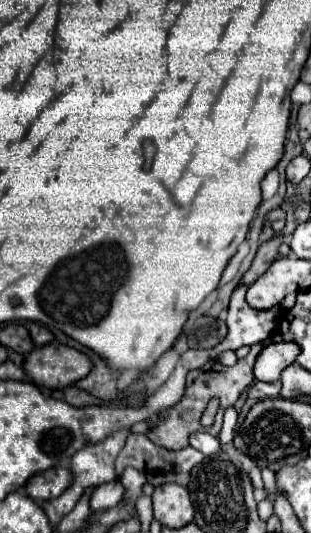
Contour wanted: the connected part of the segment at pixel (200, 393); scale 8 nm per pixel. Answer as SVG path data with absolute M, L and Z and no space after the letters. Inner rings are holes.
M263 343L251 345L249 355L247 355L245 359L239 359L237 365L233 365L233 367L225 367L225 365L221 365L221 363L217 361L217 369L215 369L215 365L207 363L207 365L203 365L203 367L199 367L199 369L189 371L189 375L187 375L187 389L185 389L183 399L181 399L175 407L169 409L169 417L161 419L161 421L157 423L157 427L147 433L149 439L151 439L155 445L163 447L163 449L171 449L171 451L185 449L185 447L189 445L189 435L195 433L195 431L203 431L203 429L205 429L205 427L201 425L201 415L203 415L203 411L205 411L205 407L207 407L207 403L209 403L209 399L213 399L213 397L219 397L219 399L221 399L221 407L219 407L219 413L217 413L217 419L215 419L213 427L209 427L207 431L217 437L219 431L221 431L221 423L223 423L223 411L225 411L227 407L233 407L233 405L237 403L239 395L245 391L245 387L249 387L249 385L253 383L253 379L255 379L255 377L253 377L253 363L255 363L255 359L257 359L257 355L261 353L263 347L265 347Z

